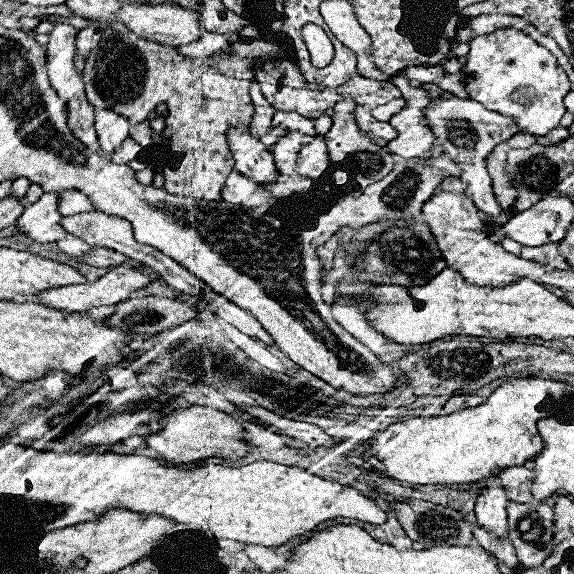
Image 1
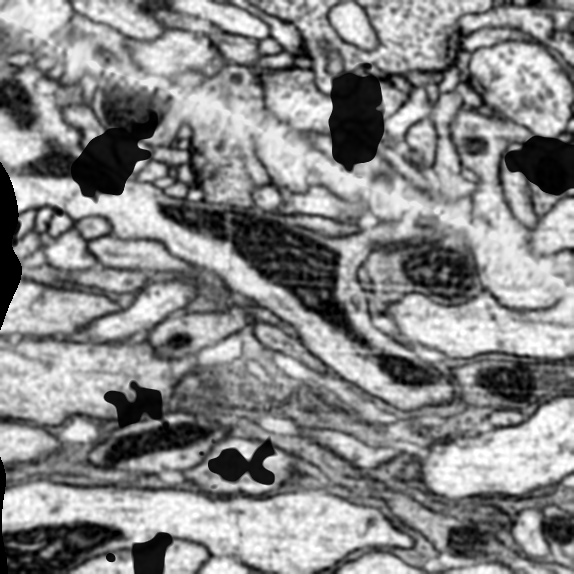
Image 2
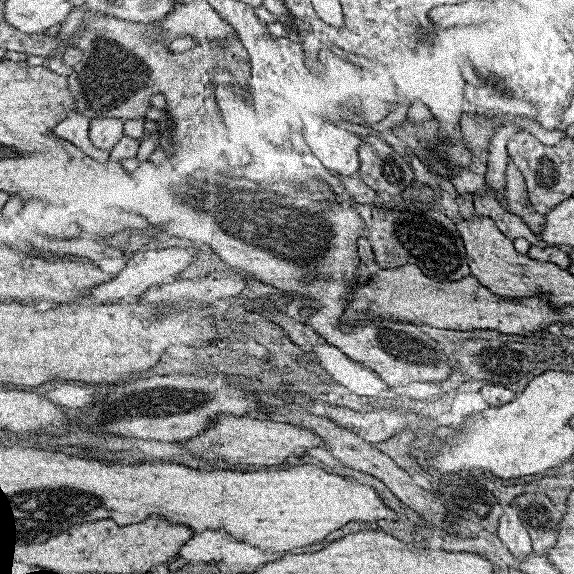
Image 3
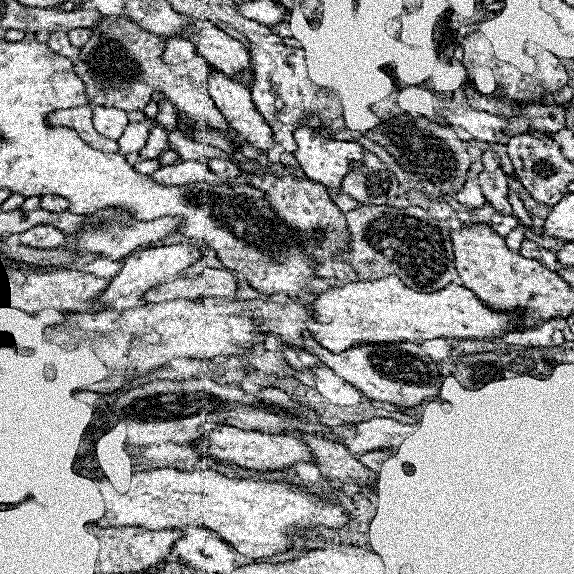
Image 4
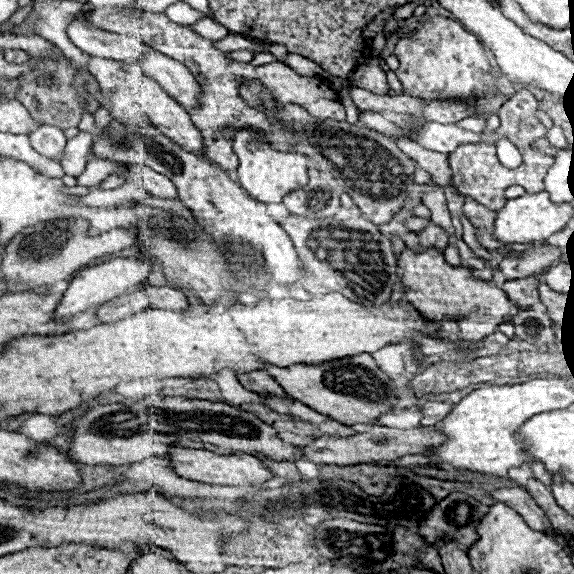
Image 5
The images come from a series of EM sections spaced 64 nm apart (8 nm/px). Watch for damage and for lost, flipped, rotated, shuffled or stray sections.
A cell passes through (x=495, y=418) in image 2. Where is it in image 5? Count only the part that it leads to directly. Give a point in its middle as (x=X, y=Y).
(x=433, y=412)

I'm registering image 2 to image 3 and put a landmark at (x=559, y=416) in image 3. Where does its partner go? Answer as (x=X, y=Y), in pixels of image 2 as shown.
(x=573, y=436)

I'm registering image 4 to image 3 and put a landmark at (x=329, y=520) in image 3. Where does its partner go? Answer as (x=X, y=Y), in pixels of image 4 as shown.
(x=300, y=527)

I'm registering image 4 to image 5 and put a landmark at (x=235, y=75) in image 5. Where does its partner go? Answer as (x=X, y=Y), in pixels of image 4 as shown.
(x=299, y=60)

